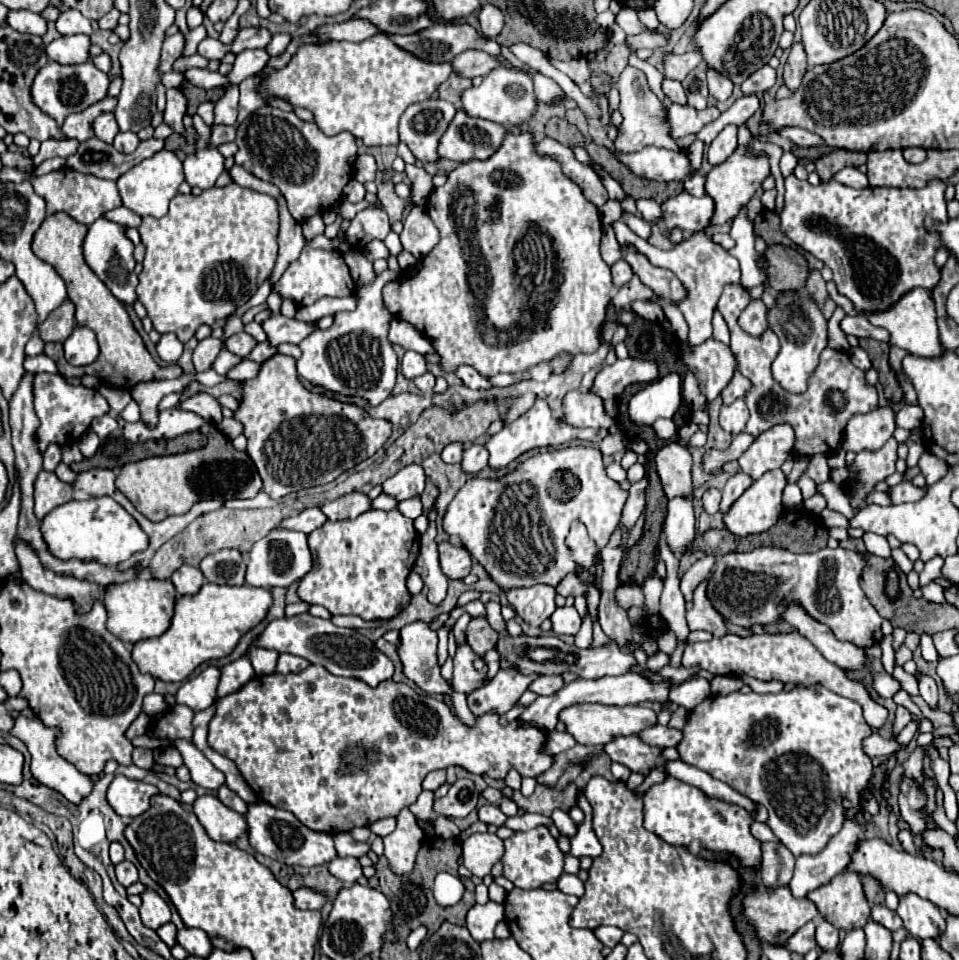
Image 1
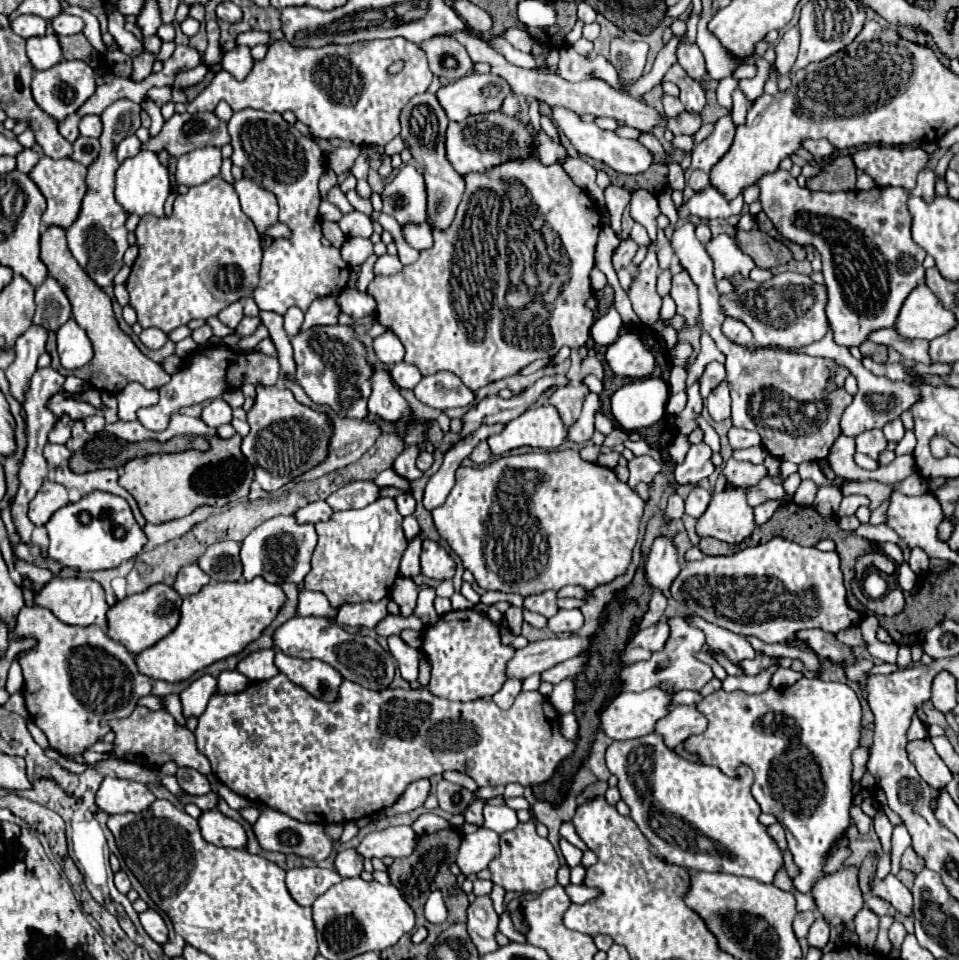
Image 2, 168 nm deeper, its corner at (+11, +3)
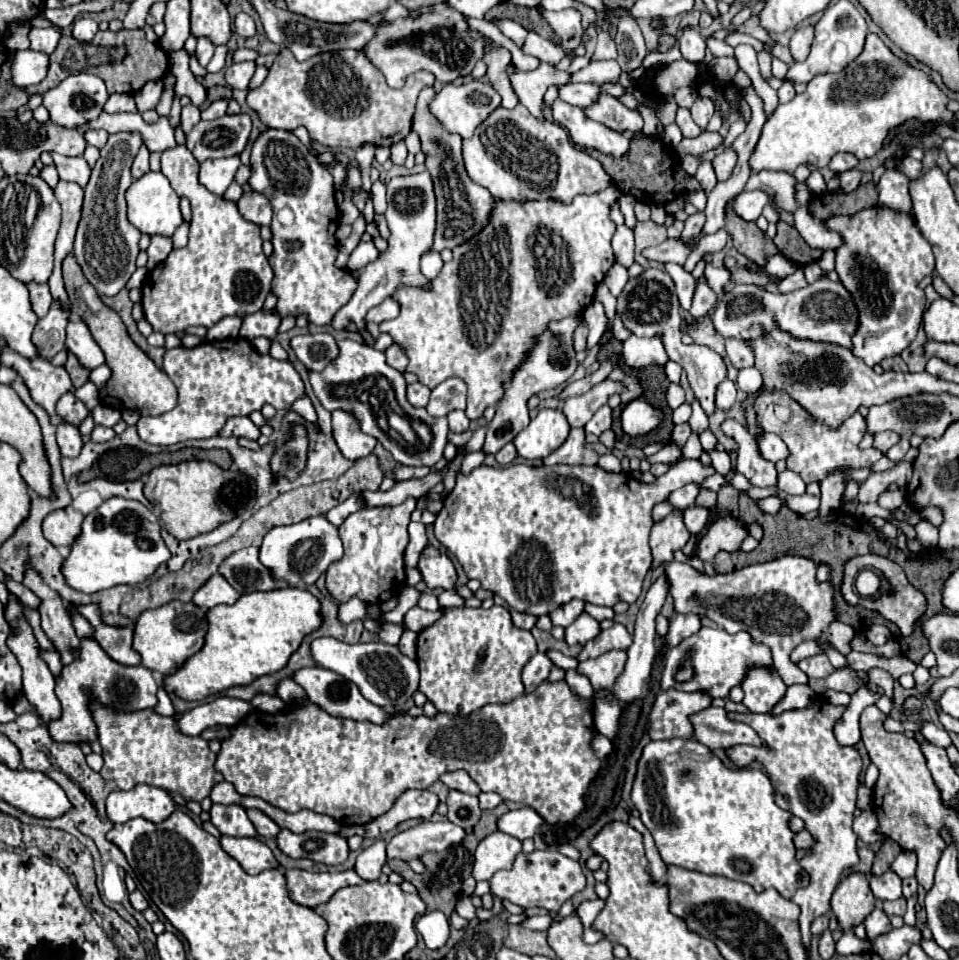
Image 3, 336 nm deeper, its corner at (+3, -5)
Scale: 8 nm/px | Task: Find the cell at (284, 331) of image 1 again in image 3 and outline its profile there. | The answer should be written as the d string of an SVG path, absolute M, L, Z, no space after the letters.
M429 171L417 173L417 175L403 175L403 177L393 177L387 183L387 211L385 211L387 223L389 223L389 239L387 239L387 249L379 253L379 257L365 265L361 269L359 277L359 287L351 301L341 307L341 311L333 319L333 327L341 331L349 321L357 323L359 333L365 335L365 315L371 307L379 305L387 295L393 295L399 287L423 287L431 289L431 281L421 273L419 261L421 257L431 249L433 245L433 233L435 233L435 193L433 193L433 183Z

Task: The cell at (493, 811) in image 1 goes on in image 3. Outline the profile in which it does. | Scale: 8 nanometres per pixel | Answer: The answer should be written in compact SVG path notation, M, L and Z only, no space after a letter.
M531 807L509 811L499 819L499 831L509 833L521 841L539 833L541 825L543 825L543 817L537 811L533 811Z

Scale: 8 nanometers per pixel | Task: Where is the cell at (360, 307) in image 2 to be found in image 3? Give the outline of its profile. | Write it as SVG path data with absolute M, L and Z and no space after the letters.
M387 297L383 303L379 303L377 307L373 307L373 309L367 313L365 321L367 321L367 323L369 323L369 321L381 323L381 321L387 321L387 319L395 319L397 315L399 315L399 303L395 303L395 299L391 299L391 297Z

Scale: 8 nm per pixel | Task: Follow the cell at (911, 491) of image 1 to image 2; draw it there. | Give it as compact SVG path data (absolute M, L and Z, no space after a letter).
M847 481L841 489L843 489L845 495L853 495L853 493L867 495L871 499L871 511L881 507L893 493L893 485L885 485L885 483L879 483L879 481L863 481L863 483Z

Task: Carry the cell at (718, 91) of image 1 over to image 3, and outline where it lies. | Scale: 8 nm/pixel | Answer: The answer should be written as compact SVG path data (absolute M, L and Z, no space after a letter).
M685 27L683 33L679 35L677 39L677 45L683 53L683 57L687 61L695 61L695 63L701 63L703 61L703 55L705 55L705 41L703 37L699 35L697 29L693 27Z

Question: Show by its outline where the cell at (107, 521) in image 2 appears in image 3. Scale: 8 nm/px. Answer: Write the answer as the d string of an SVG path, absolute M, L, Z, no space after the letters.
M111 497L85 517L83 531L73 543L61 571L73 589L99 593L115 585L143 583L169 559L171 551L161 537L161 521L157 513L139 501Z

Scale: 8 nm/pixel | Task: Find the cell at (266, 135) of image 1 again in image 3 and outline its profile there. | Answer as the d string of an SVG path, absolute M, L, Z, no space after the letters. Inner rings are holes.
M269 129L261 133L253 145L249 185L253 191L263 193L273 207L273 253L269 257L269 263L275 271L273 293L279 299L279 315L297 317L301 313L307 313L311 323L331 325L335 311L349 303L357 287L349 271L337 269L333 265L337 257L337 241L331 233L335 231L339 211L333 197L335 189L331 173L325 171L313 155L309 155L307 147L293 133ZM283 207L289 207L295 213L295 221L291 227L281 227L281 221L275 219L275 215Z

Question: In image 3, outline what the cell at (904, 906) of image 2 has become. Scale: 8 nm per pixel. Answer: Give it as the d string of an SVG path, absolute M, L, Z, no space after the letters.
M887 869L883 875L871 875L869 873L869 883L871 883L871 891L877 899L885 901L885 899L899 899L903 893L901 893L901 877Z

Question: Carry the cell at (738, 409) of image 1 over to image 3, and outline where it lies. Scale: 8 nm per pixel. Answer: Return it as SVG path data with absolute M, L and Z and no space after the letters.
M725 379L725 381L721 381L719 387L717 387L715 405L717 405L717 409L727 411L727 409L733 407L733 403L735 403L735 383L733 383L731 379Z

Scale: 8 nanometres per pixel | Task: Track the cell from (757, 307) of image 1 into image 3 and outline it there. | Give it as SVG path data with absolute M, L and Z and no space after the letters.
M727 339L725 351L727 351L727 357L735 369L753 367L753 351L749 349L745 339Z

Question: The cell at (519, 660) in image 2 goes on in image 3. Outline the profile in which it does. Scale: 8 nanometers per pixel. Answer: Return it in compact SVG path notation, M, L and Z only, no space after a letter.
M615 623L611 625L609 629L601 631L595 639L591 639L589 643L585 643L583 651L579 653L579 661L585 661L585 659L593 659L593 657L599 657L607 651L613 651L613 649L627 649L631 645L631 633L625 629L625 625L621 623Z

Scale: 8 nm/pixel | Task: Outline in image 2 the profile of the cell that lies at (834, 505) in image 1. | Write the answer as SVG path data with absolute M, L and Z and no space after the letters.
M849 495L843 499L837 515L843 517L843 515L853 515L861 505L870 505L870 500L863 495Z

